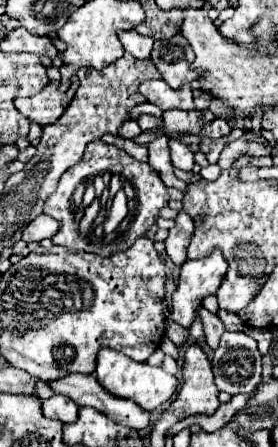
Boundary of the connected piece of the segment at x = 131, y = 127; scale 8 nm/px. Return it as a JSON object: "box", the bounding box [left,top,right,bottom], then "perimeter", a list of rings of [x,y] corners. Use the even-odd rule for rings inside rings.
{"box":[120,119,141,140],"perimeter":[[[130,119],[120,127],[120,137],[133,140],[141,133],[141,129],[136,120]]]}

